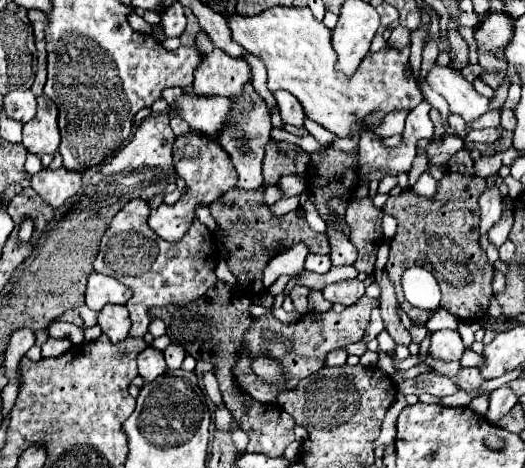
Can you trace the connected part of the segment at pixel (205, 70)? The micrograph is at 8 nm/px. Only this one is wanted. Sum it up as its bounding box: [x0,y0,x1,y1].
[193,31,251,95]

